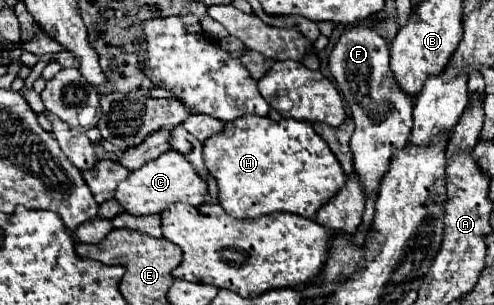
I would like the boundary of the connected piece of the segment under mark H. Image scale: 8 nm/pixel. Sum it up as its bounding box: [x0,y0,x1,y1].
[203,116,347,218]

